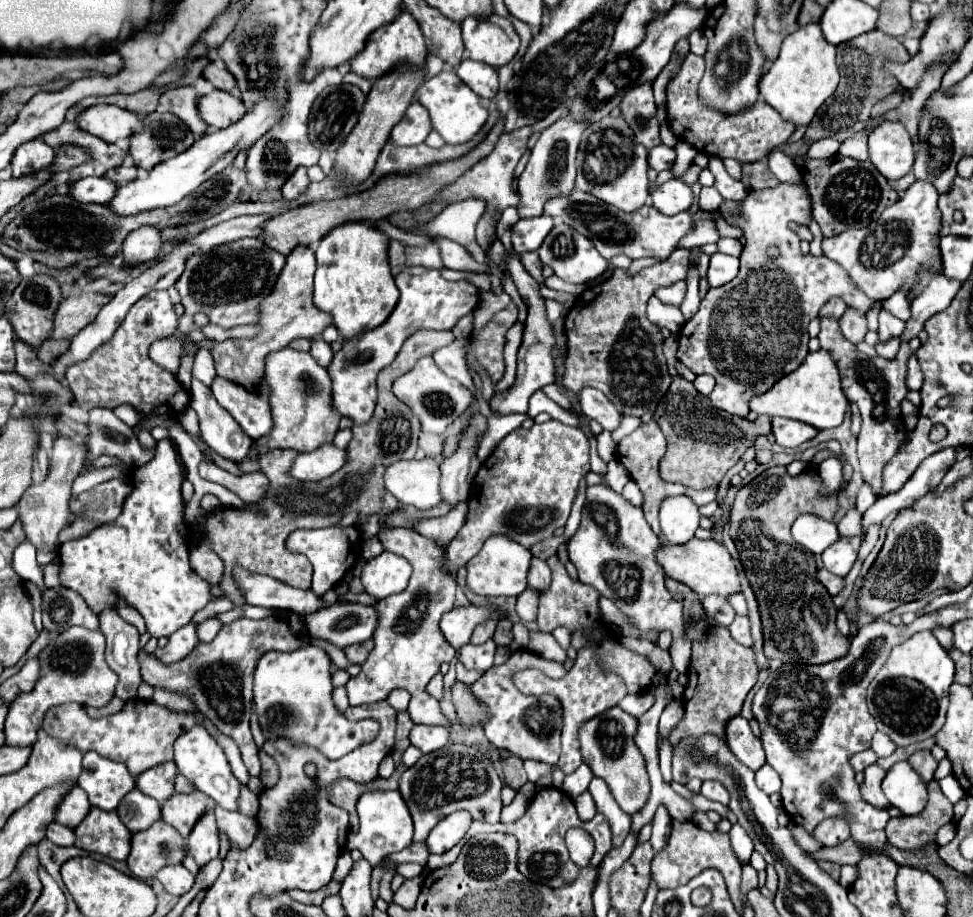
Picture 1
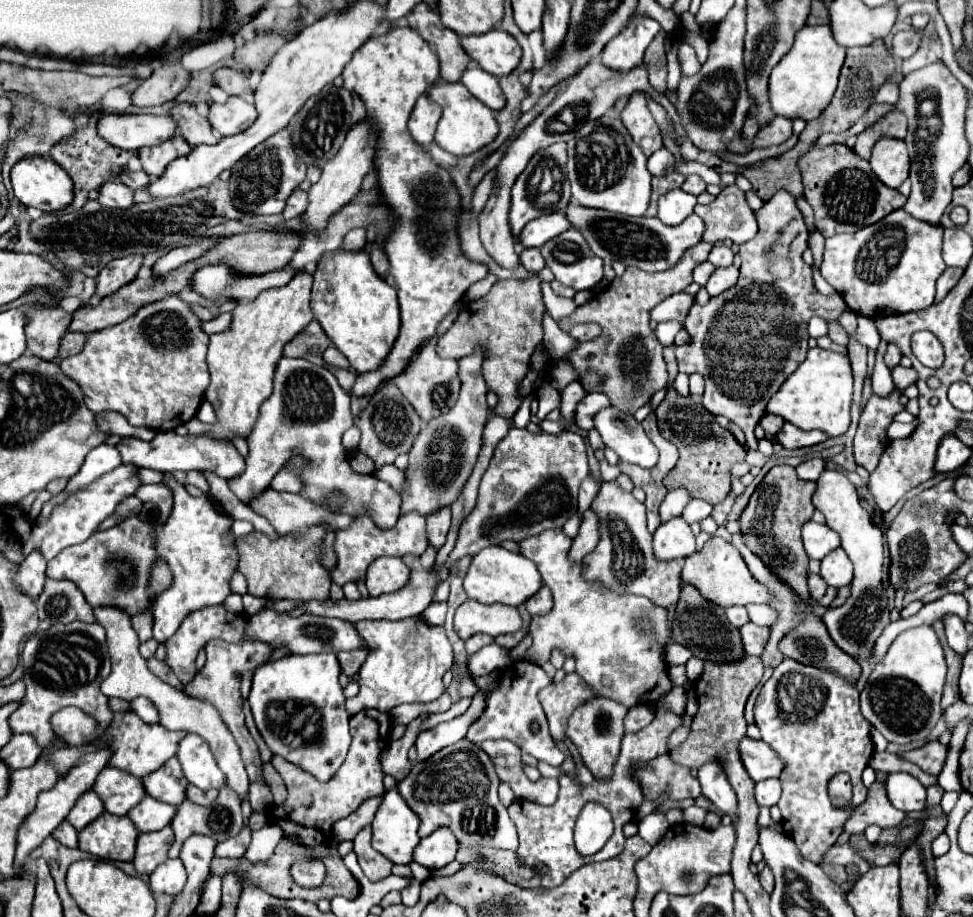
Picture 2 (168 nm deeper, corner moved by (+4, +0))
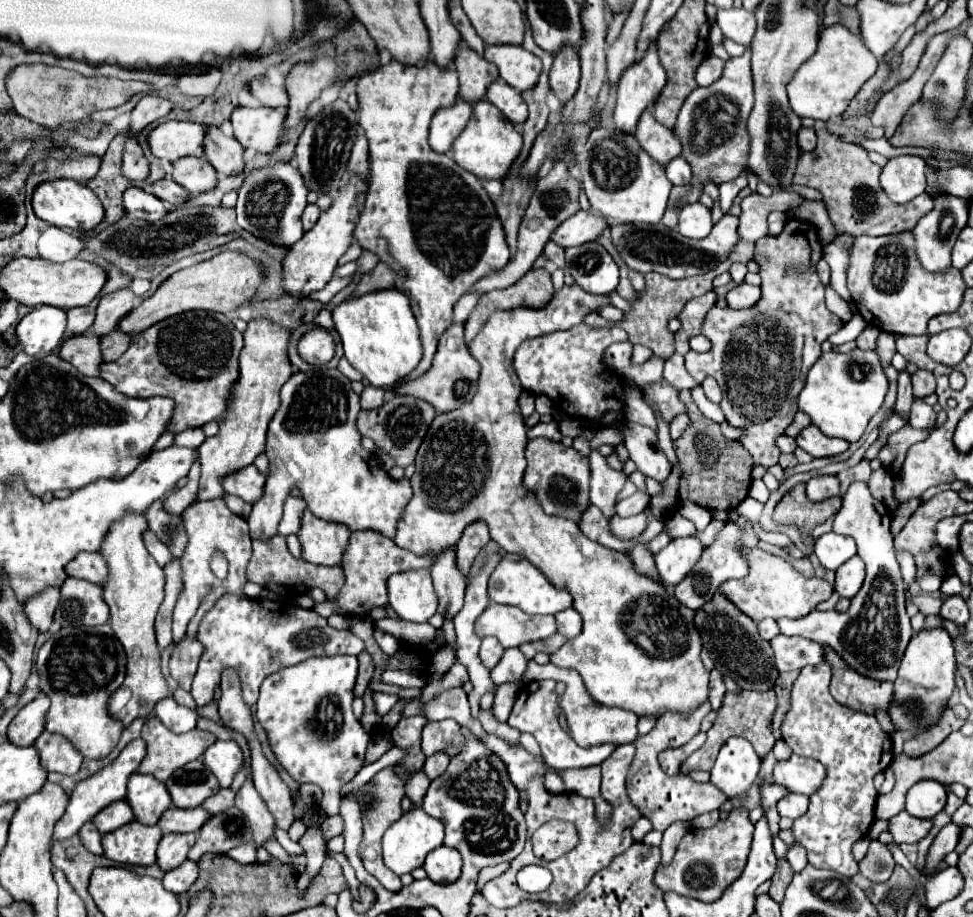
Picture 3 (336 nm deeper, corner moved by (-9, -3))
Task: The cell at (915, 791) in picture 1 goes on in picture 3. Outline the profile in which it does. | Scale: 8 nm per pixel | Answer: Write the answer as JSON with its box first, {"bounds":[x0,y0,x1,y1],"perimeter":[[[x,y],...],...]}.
{"bounds":[907,781,947,819],"perimeter":[[[937,781],[915,783],[907,793],[907,813],[917,819],[933,819],[947,803],[947,789]]]}

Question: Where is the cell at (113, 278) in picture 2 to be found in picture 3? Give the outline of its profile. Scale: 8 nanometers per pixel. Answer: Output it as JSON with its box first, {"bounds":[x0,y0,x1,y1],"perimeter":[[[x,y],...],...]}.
{"bounds":[93,289,137,339],"perimeter":[[[121,289],[111,295],[101,297],[97,307],[97,317],[93,323],[93,333],[101,339],[109,333],[113,333],[119,325],[119,321],[131,313],[131,309],[137,305],[137,295],[131,289]]]}

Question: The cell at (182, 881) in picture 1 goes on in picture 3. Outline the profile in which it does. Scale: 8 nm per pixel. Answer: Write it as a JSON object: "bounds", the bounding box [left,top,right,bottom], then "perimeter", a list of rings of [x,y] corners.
{"bounds":[163,861,199,895],"perimeter":[[[185,861],[181,867],[167,871],[163,877],[163,887],[175,895],[187,893],[187,889],[197,881],[199,865],[195,861]]]}

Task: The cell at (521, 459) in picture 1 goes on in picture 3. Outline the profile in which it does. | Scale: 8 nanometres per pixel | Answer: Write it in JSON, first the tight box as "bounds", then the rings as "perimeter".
{"bounds":[523,439,589,521],"perimeter":[[[531,439],[525,449],[527,471],[523,483],[533,491],[549,515],[561,515],[577,521],[589,505],[589,459],[581,457],[573,447],[549,439]]]}

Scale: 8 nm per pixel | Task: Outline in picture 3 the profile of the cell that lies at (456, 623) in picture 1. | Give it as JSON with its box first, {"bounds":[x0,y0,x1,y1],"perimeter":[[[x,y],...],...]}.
{"bounds":[475,603,557,649],"perimeter":[[[493,603],[479,615],[475,633],[479,637],[497,637],[505,649],[511,649],[551,637],[557,633],[557,623],[553,615],[529,615],[519,607]]]}

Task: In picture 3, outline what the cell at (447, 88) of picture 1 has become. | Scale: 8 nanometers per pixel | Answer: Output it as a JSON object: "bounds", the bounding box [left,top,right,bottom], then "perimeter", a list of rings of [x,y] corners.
{"bounds":[449,99,523,181],"perimeter":[[[483,99],[473,105],[473,115],[471,115],[465,131],[455,139],[449,155],[453,157],[453,161],[457,165],[461,165],[469,173],[477,175],[479,179],[503,181],[507,177],[513,161],[519,157],[521,149],[523,149],[523,139],[511,125],[511,121],[507,121],[507,117],[503,117],[503,113],[499,113],[499,109],[495,109],[495,105],[491,105],[489,101]]]}

